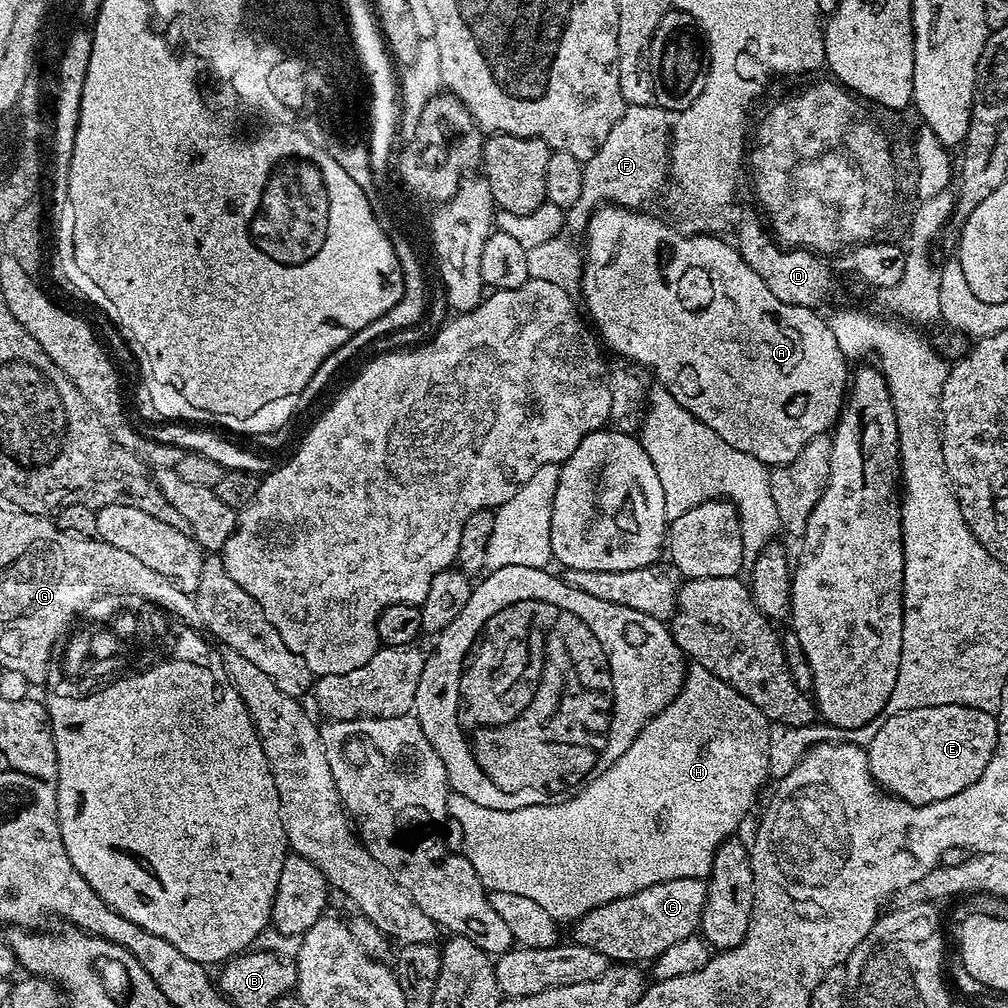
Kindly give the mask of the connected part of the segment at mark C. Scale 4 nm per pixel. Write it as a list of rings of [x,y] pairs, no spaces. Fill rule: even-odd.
[[[674,878],[658,882],[654,886],[646,886],[646,890],[638,890],[638,894],[606,902],[588,911],[571,925],[571,939],[601,952],[612,962],[652,962],[670,946],[697,935],[707,897],[708,886],[703,879]]]

